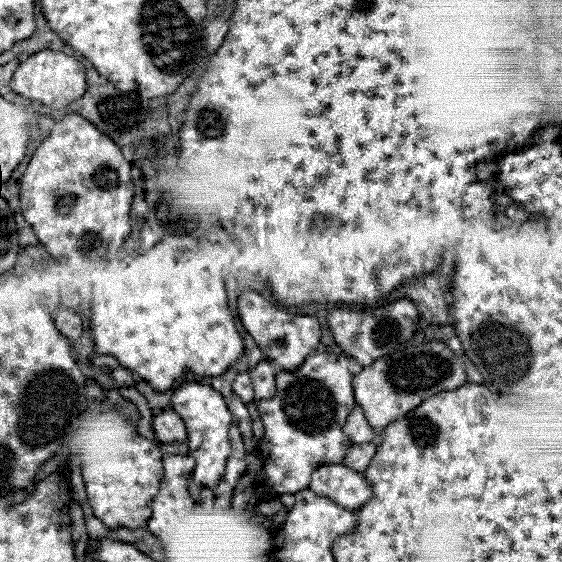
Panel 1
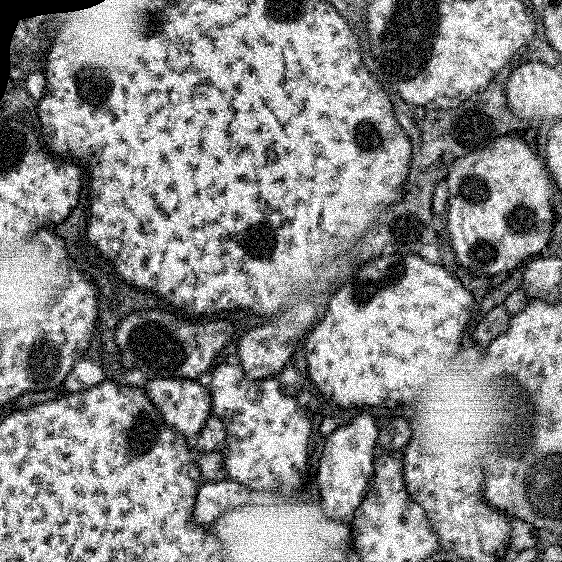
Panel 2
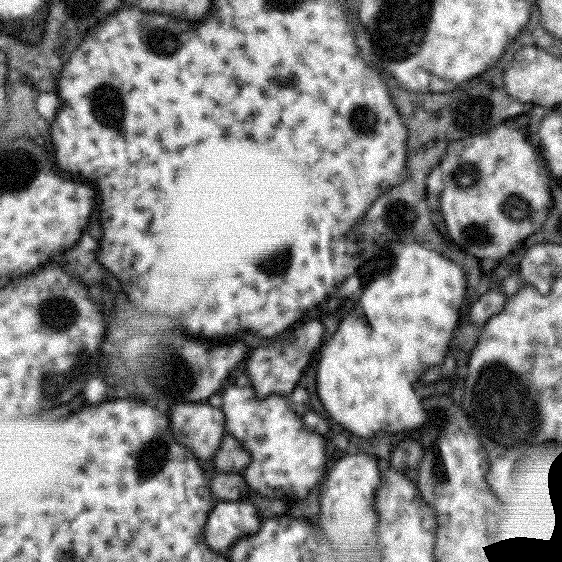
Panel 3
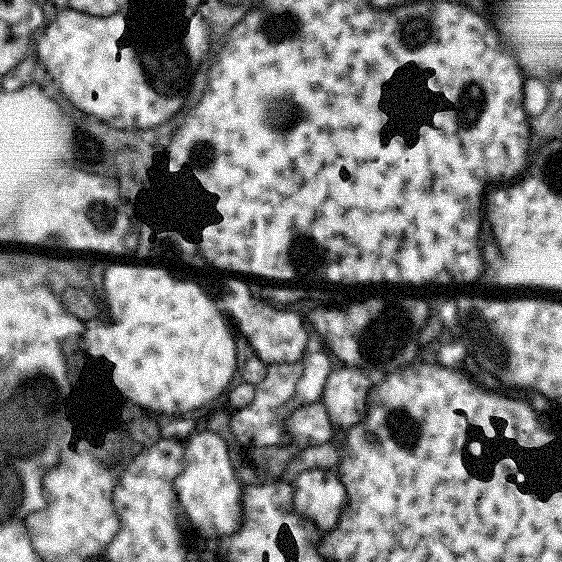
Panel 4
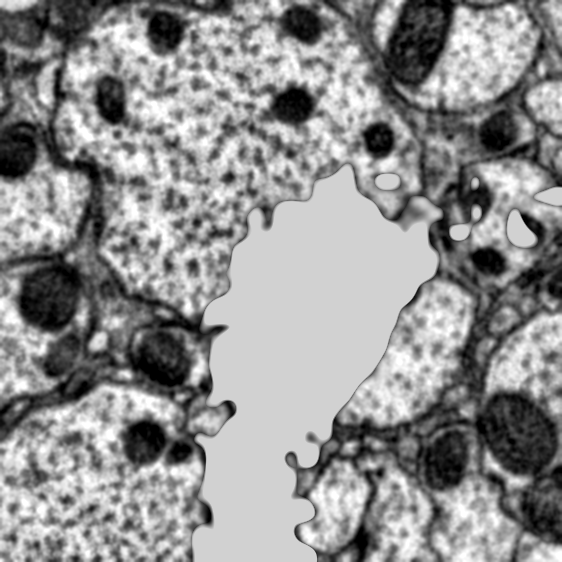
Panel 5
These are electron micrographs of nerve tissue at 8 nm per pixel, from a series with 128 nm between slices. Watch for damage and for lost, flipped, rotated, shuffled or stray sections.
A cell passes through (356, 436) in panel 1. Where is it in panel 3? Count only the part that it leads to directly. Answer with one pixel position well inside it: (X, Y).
(232, 458)

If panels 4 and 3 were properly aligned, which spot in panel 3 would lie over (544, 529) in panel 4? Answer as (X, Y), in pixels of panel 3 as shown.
(9, 553)

